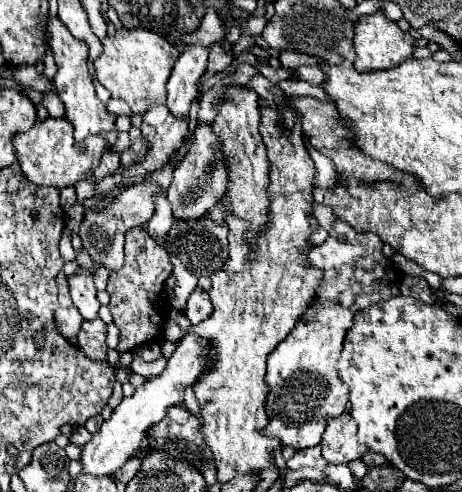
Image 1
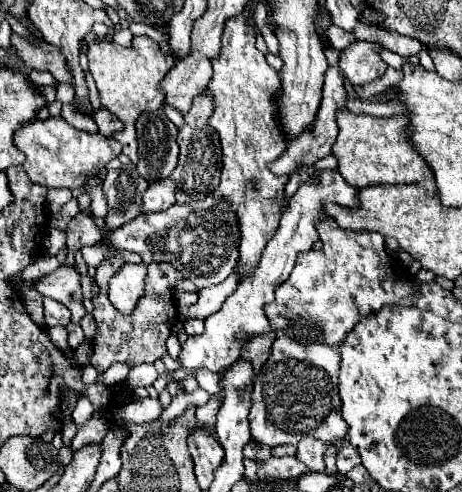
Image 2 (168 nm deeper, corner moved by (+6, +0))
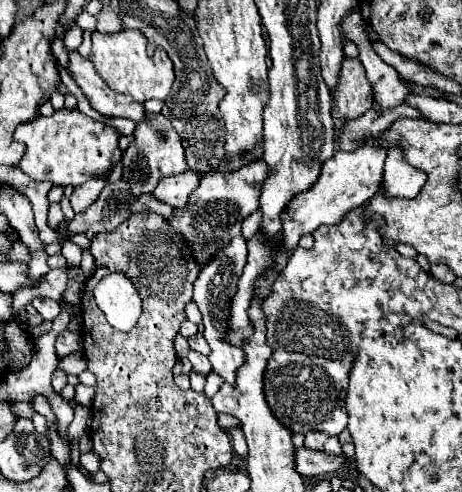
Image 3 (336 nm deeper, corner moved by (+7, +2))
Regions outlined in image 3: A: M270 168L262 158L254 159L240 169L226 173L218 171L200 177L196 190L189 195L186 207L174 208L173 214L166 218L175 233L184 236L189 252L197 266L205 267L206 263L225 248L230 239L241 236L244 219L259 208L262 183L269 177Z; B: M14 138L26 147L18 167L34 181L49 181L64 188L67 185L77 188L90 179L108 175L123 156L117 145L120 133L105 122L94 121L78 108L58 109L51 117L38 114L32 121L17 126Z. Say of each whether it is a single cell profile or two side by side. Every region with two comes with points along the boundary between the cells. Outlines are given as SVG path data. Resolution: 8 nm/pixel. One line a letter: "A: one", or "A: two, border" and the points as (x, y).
A: one
B: one

